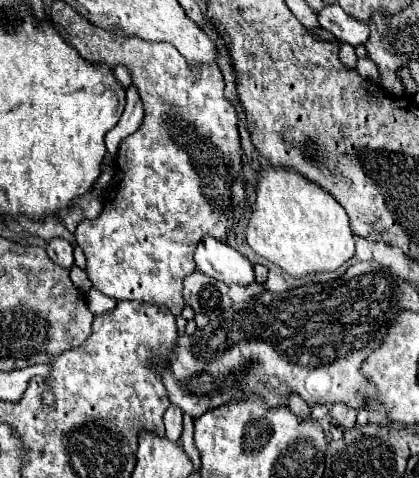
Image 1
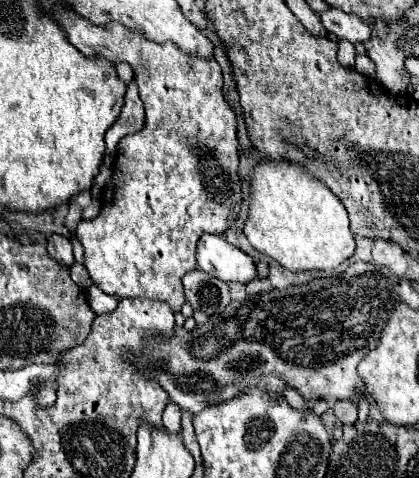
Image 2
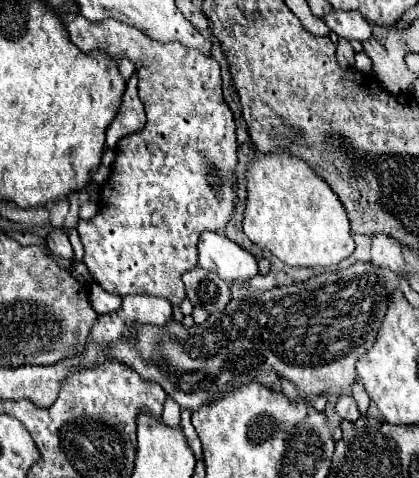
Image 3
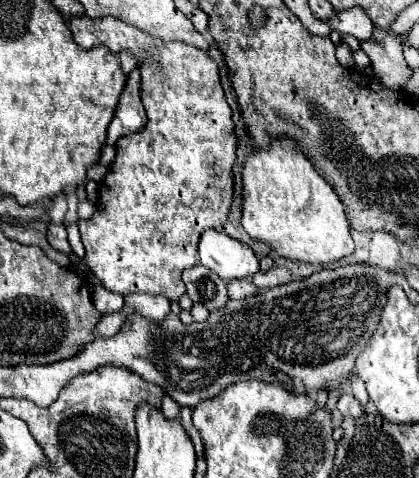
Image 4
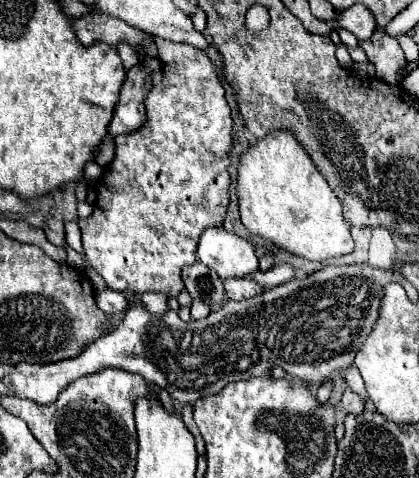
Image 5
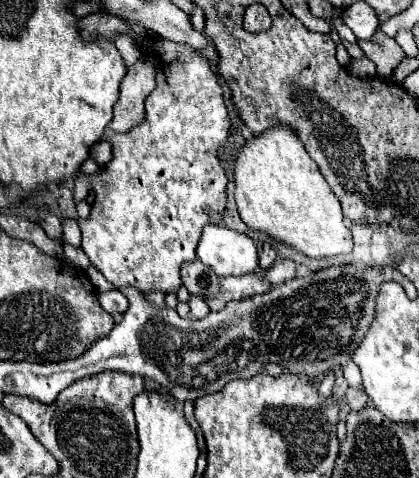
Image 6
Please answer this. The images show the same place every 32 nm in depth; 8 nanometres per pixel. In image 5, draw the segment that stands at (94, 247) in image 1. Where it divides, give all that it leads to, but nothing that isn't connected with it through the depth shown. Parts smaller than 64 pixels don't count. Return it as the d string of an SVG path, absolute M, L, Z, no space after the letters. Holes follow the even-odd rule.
M82 16L82 18L76 18L72 22L74 26L74 34L78 38L78 42L82 46L92 46L94 42L106 42L108 46L112 48L118 48L118 44L126 42L134 48L134 52L138 54L138 60L140 64L146 68L146 76L150 80L150 92L146 94L144 98L144 104L146 104L146 124L142 128L138 128L136 132L132 134L124 134L124 136L116 136L114 138L114 146L116 146L116 156L114 160L110 162L110 166L106 168L104 176L95 181L87 180L83 178L80 182L76 183L75 196L78 201L84 201L87 197L89 182L93 182L95 189L98 190L98 202L96 202L96 208L92 212L90 218L86 220L78 220L80 224L80 232L82 232L82 246L84 246L84 252L86 252L86 258L88 258L88 266L94 268L106 282L106 286L110 290L116 290L116 292L122 292L122 294L128 294L128 292L160 292L160 294L166 294L168 298L178 298L178 294L184 290L184 282L182 278L178 276L180 270L184 266L190 266L197 261L196 250L198 246L198 238L202 234L202 230L208 226L214 226L214 228L222 228L224 224L224 218L226 218L226 210L228 210L228 204L230 204L230 194L228 194L228 188L230 188L230 172L228 172L228 166L230 166L230 150L232 150L232 118L230 118L230 108L228 108L228 102L224 98L224 88L218 80L218 74L216 74L216 66L214 62L198 48L192 48L188 44L178 44L178 42L168 42L168 40L162 40L162 38L156 38L156 36L150 36L114 16Z

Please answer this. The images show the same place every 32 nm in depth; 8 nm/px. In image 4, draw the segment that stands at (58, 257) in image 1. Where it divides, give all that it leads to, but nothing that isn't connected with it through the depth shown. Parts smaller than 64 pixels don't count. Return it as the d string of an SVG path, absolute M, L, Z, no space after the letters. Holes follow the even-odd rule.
M48 224L46 238L48 238L48 244L52 248L56 248L58 252L64 252L66 256L72 254L72 248L70 248L70 244L66 240L66 228L62 224Z

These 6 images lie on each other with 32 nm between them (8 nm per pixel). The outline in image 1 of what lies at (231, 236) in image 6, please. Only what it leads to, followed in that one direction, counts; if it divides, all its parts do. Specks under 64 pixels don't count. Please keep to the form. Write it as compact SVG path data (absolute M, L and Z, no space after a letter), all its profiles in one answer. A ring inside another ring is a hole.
M206 236L196 248L194 262L196 262L196 270L228 286L232 284L248 286L254 282L252 264L222 240L214 240Z

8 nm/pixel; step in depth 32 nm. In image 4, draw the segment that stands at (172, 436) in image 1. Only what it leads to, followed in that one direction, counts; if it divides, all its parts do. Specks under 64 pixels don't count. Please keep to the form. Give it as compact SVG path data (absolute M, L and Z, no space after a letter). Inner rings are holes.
M166 394L164 402L162 402L162 412L168 420L178 420L180 418L180 406Z

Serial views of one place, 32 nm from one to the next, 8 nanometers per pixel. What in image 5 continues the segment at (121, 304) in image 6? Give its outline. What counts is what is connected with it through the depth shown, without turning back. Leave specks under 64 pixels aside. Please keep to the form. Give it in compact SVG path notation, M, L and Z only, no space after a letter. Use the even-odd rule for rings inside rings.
M96 290L96 304L106 314L122 314L128 306L128 300L124 300L124 294L120 292Z

